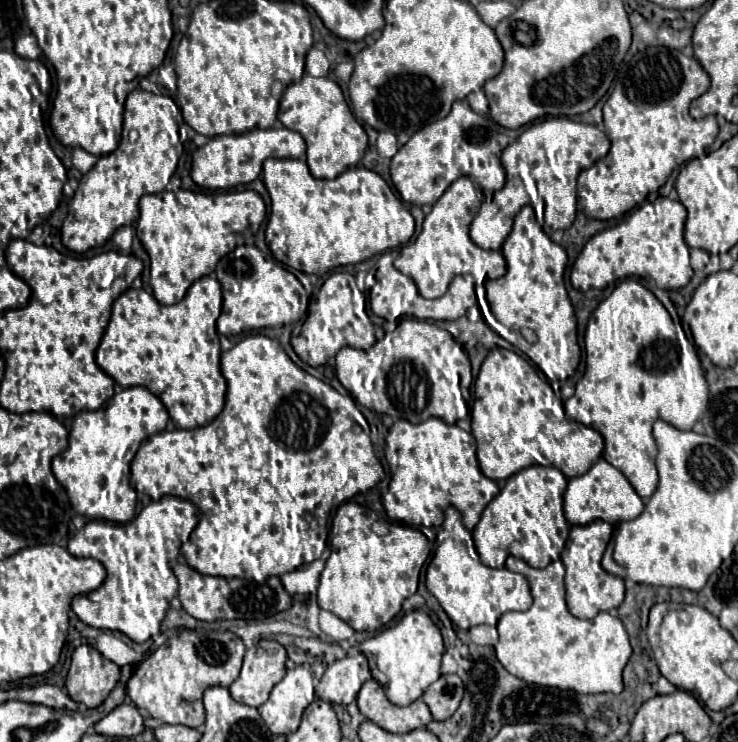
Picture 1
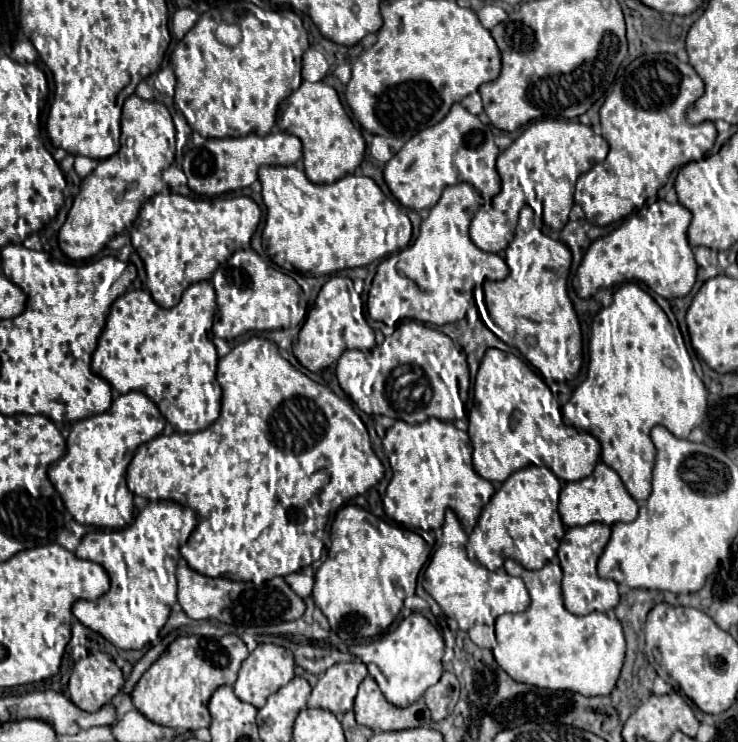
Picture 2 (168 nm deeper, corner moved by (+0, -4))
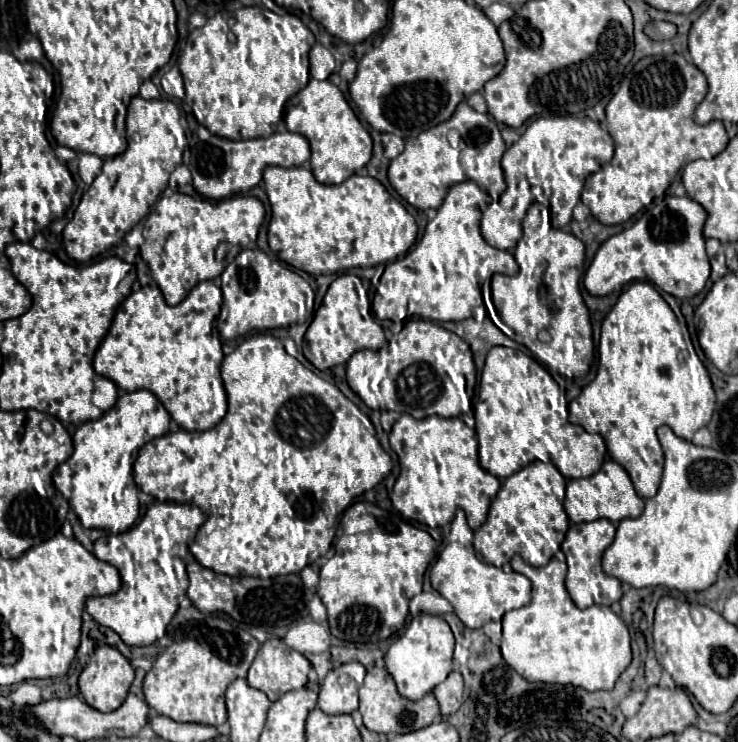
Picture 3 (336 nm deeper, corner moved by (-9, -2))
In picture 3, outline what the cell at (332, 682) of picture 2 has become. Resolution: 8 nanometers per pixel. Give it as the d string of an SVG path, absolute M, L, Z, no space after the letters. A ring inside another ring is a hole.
M359 662L343 664L331 670L319 690L319 708L333 716L333 714L351 714L359 706L359 686L365 678L365 666Z

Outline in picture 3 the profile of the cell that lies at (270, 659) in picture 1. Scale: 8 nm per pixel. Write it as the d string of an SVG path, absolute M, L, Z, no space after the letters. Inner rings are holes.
M271 638L259 648L249 668L247 682L275 702L281 694L303 688L309 670L311 662L301 652L291 650L279 638Z

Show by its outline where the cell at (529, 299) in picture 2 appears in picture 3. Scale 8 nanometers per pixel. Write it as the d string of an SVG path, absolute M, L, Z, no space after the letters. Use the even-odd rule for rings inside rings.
M539 202L529 206L517 248L514 252L505 251L517 260L519 272L511 278L509 274L495 272L481 284L482 298L488 317L505 335L525 344L532 356L539 358L549 370L577 378L587 374L593 360L591 320L579 283L585 266L585 246L571 232L553 228L543 212L547 208Z

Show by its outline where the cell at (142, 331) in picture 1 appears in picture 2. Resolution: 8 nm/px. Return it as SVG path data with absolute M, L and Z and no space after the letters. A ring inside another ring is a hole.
M210 282L192 284L182 294L180 304L168 310L158 306L148 292L128 290L112 304L98 348L92 354L92 372L104 378L120 394L126 394L130 390L144 392L178 432L200 432L220 416L220 400L222 400L222 388L216 382L218 354L212 342L214 312L216 312L216 292Z

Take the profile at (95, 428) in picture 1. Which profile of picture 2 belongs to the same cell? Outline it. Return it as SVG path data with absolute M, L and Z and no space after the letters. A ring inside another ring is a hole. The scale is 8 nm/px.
M144 392L122 394L104 414L72 424L66 456L48 468L48 478L76 522L98 528L124 528L134 520L134 496L126 488L126 468L136 448L162 434L164 424L166 418Z

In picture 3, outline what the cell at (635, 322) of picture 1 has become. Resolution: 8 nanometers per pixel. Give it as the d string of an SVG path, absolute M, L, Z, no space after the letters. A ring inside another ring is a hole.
M633 282L605 316L599 372L568 408L569 422L603 436L609 456L627 470L643 500L657 494L663 474L664 456L655 430L667 424L679 438L693 438L711 420L715 391L709 374L695 348L688 351L673 310L649 282Z

